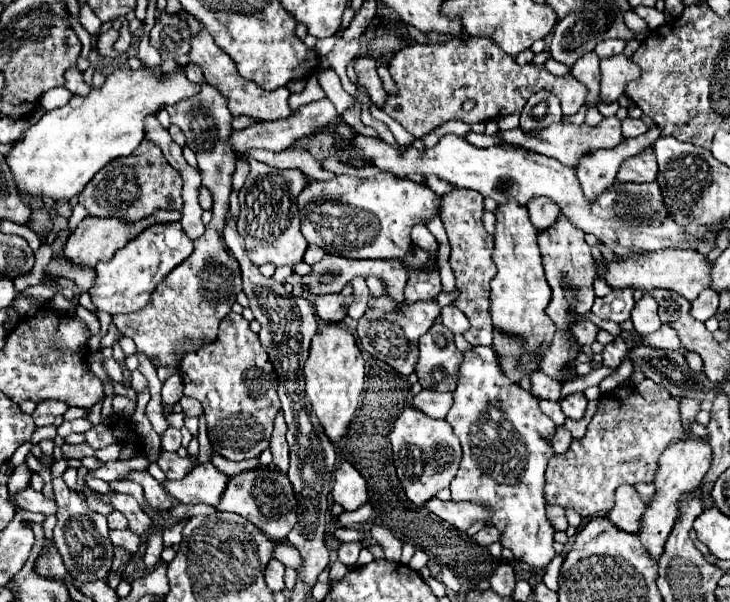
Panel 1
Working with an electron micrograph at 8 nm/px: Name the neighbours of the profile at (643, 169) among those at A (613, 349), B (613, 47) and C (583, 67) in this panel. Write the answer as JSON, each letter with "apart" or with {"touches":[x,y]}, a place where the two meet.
{"A":"apart","B":"apart","C":"apart"}

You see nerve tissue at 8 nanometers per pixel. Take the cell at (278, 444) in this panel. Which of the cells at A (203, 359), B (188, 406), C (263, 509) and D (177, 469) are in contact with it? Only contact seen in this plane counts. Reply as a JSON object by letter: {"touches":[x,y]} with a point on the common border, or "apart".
{"A":{"touches":[273,428]},"B":"apart","C":{"touches":[278,467]},"D":"apart"}

